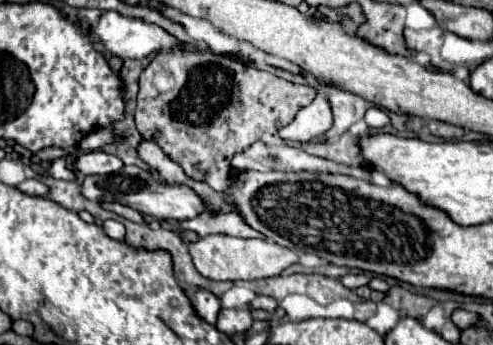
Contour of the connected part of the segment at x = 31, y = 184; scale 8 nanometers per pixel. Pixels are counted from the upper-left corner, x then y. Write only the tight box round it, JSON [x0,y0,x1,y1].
[17,179,49,197]

